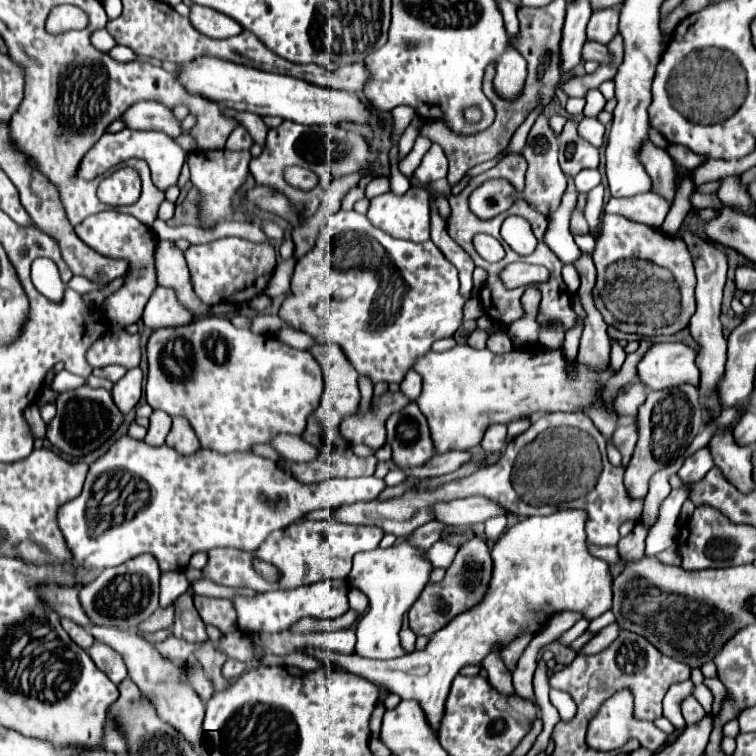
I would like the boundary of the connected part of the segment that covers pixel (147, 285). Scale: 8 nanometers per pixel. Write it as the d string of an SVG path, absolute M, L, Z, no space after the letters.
M115 210L109 212L99 212L93 214L89 218L85 218L77 228L75 228L77 236L95 252L99 252L101 256L107 258L119 258L127 262L127 274L125 274L125 282L123 286L113 292L103 304L101 304L101 312L105 314L105 318L109 320L111 328L125 328L129 324L135 324L141 320L143 308L149 300L149 296L153 294L155 286L157 286L157 270L155 270L155 246L157 246L157 236L155 232L141 224L137 218L129 216L129 214L121 214Z

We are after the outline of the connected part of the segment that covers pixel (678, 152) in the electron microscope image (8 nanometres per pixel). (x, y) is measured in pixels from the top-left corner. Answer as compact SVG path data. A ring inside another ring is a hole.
M669 144L669 146L667 146L667 152L669 152L669 156L671 156L677 164L681 164L683 168L689 168L689 170L691 170L691 168L695 168L697 164L701 164L701 156L693 154L689 148Z

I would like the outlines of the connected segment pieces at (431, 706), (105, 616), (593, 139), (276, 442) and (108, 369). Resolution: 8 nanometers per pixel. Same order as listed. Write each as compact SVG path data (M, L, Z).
M581 510L531 516L505 530L491 548L493 582L489 594L477 608L459 614L449 626L433 634L427 648L421 652L415 650L405 658L395 660L369 660L357 654L337 654L327 648L305 648L303 652L325 664L363 676L403 700L417 700L429 726L437 734L451 682L463 666L479 664L499 642L507 646L525 630L541 630L557 612L577 610L583 612L587 620L593 620L611 608L613 576L609 564L593 558L585 540L585 516Z
M139 554L121 566L105 568L101 574L79 592L79 602L93 624L135 628L159 608L159 564L151 554Z
M583 118L577 124L577 134L597 148L603 144L603 132L605 132L605 126L597 118Z
M277 434L271 438L271 446L285 456L287 460L295 460L295 462L307 462L317 458L317 448L309 446L305 440L301 440L299 436L291 436L291 434Z
M103 366L103 368L93 370L93 376L103 376L107 380L111 380L111 382L117 382L125 372L127 370L123 366Z

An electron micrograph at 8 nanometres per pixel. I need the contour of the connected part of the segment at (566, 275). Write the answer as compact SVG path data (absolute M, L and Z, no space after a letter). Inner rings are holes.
M571 264L563 266L563 280L565 280L565 284L567 284L571 294L575 294L579 290L579 274Z

